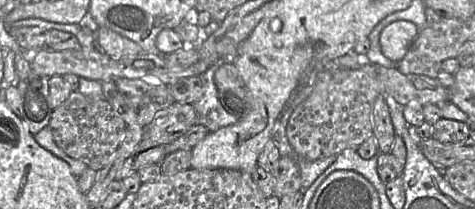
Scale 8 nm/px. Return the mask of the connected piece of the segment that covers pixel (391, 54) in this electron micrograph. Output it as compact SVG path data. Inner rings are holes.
M406 20L394 21L380 34L380 47L383 55L391 61L401 61L418 35L418 27Z

